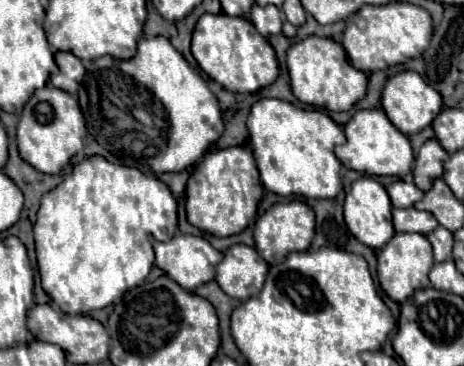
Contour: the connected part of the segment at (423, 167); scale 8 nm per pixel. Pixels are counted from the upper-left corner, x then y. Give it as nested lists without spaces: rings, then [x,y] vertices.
[[[436,138],[426,140],[414,162],[414,184],[426,192],[432,186],[432,180],[442,176],[446,160],[448,152],[440,146],[440,142]]]

